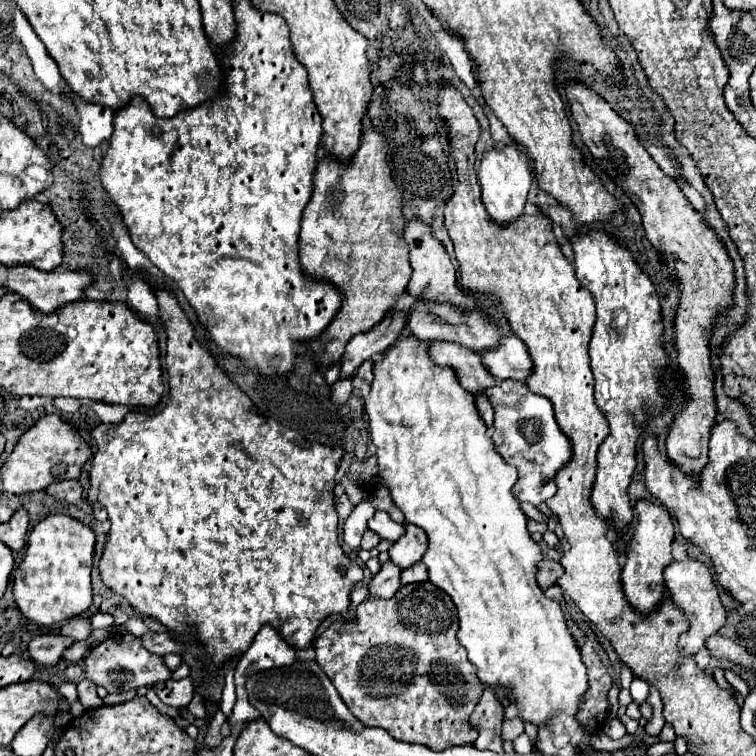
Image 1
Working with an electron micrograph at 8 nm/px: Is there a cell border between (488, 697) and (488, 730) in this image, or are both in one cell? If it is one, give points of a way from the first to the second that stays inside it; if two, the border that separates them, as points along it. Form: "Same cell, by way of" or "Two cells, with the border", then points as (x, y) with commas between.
Same cell, by way of (490, 713)

